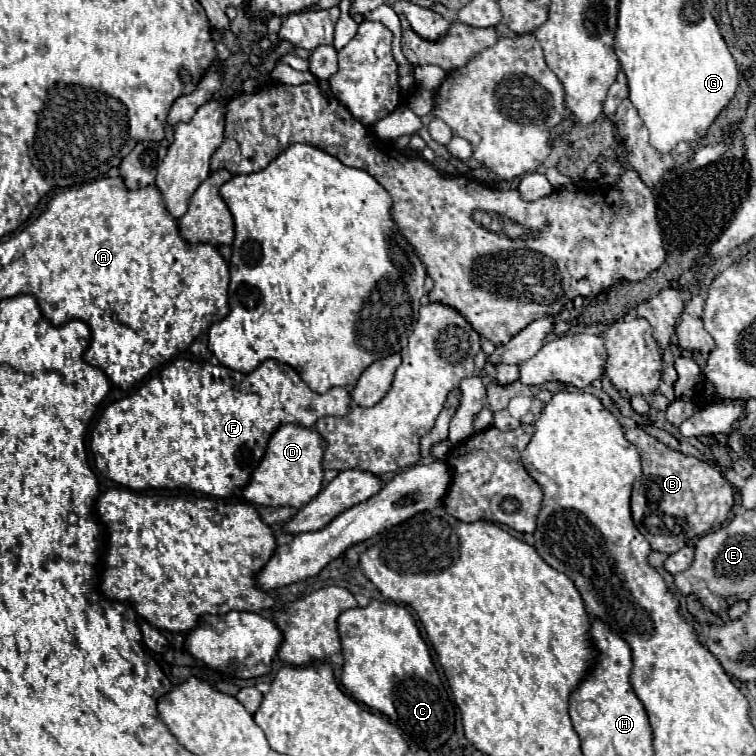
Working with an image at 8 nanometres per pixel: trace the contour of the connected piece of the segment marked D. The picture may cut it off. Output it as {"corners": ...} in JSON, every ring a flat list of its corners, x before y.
{"corners":[[281,425,271,435,261,463,251,473,249,485,243,489,243,497,259,505,269,505,269,507,289,505,301,509,321,491,321,479,323,479,321,455,323,455,323,441,317,431,299,425]]}

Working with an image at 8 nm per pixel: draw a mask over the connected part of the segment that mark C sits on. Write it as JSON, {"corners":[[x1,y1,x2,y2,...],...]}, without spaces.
{"corners":[[371,601,367,607,349,609,339,615,339,635,345,657,341,683,351,697,387,715,417,747,441,749,453,735,455,707,437,679,429,647,409,609,389,601]]}

